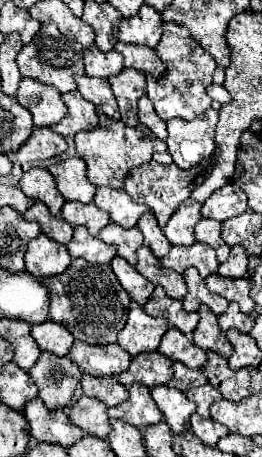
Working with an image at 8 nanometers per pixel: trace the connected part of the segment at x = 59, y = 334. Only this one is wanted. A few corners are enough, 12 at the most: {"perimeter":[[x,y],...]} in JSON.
{"perimeter":[[52,321],[32,327],[42,351],[68,355],[72,333]]}

